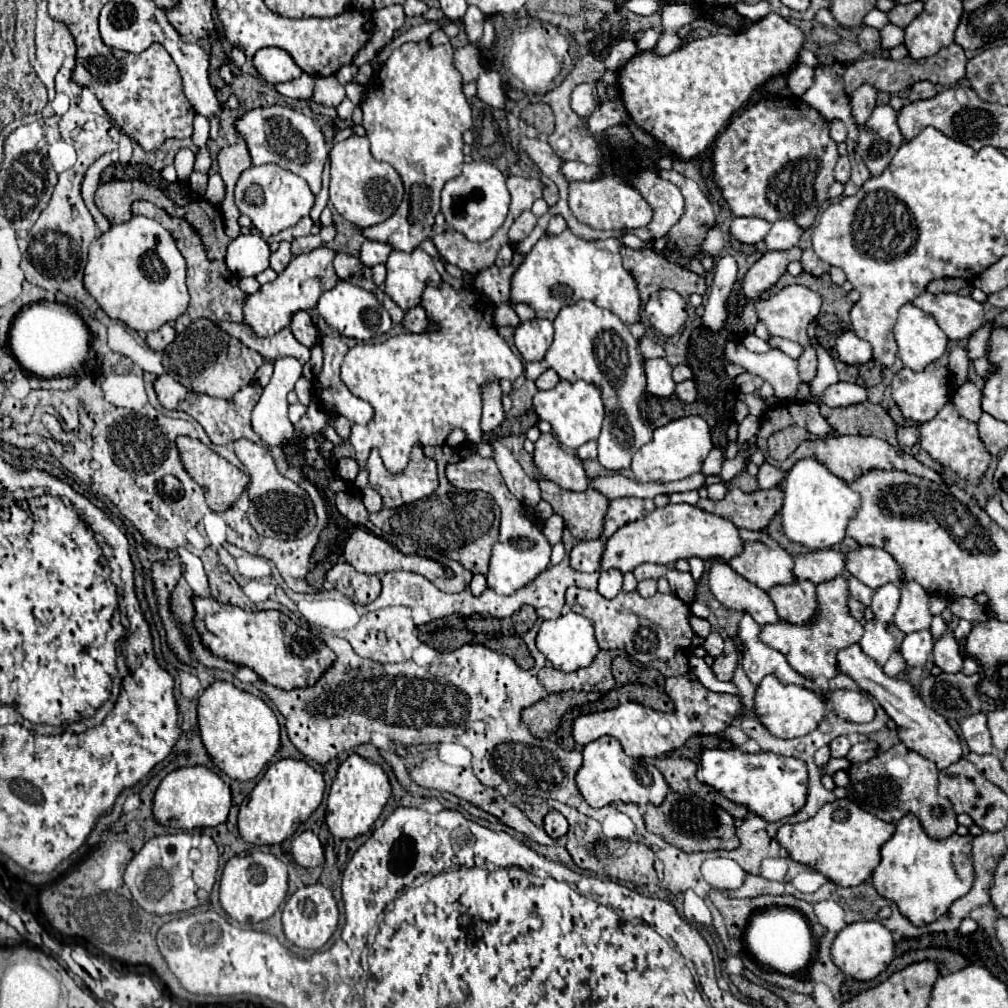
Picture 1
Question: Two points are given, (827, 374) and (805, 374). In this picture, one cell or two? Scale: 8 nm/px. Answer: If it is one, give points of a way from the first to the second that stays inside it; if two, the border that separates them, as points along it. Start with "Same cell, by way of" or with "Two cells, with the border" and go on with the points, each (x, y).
Two cells, with the border (809, 383), (812, 382), (812, 380), (814, 380), (814, 378), (816, 377), (818, 365), (816, 349), (810, 344)

